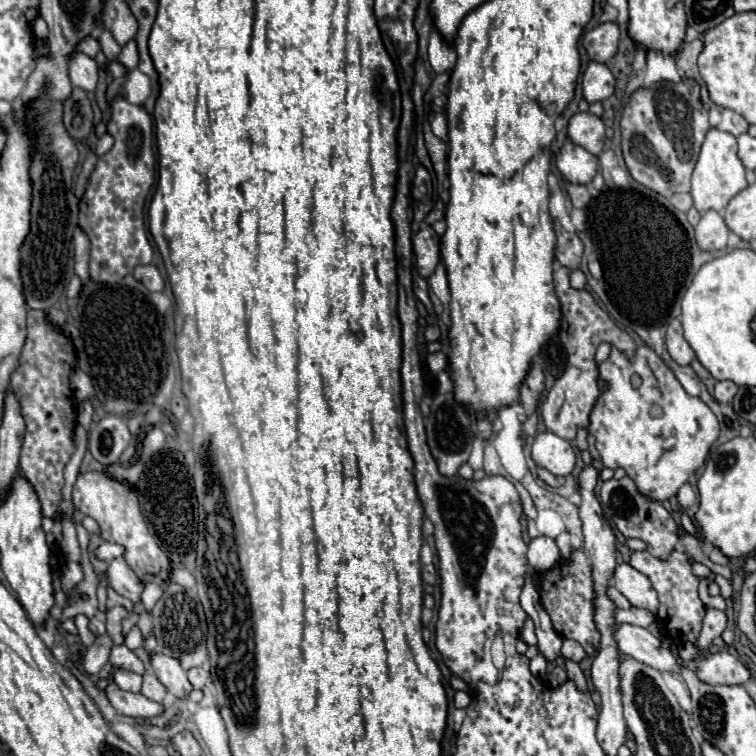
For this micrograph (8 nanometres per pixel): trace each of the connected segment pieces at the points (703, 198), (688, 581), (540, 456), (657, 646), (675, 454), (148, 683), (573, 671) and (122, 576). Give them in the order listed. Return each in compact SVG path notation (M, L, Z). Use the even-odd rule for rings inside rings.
M712 128L706 134L706 140L702 144L700 150L700 158L696 162L694 174L692 174L692 198L694 198L694 208L704 214L708 210L722 210L726 208L726 204L748 186L746 182L746 170L744 164L740 162L738 154L736 154L736 138L728 132L716 130Z
M642 550L642 552L632 552L630 564L636 570L640 570L642 574L646 574L650 578L654 590L658 592L658 600L660 600L658 624L662 626L664 634L676 644L686 644L686 642L696 644L706 606L698 598L698 578L690 570L688 556L684 552L672 550L672 554L666 560L662 560L662 558L648 554L646 550Z
M542 432L534 438L532 460L536 462L536 466L546 468L556 476L568 476L574 470L576 454L568 440L552 432Z
M616 624L612 636L616 640L618 650L632 656L634 660L652 666L656 670L680 672L680 666L676 664L672 652L662 648L660 640L648 628L632 624Z
M640 346L636 350L634 362L630 362L618 348L612 348L608 360L600 364L600 378L606 382L606 388L590 412L588 432L596 438L596 450L600 452L602 464L612 470L624 468L626 474L636 482L638 490L652 500L662 502L672 498L678 488L688 482L688 476L704 464L710 446L718 438L720 428L714 412L700 398L690 396L670 372L670 368L648 346ZM634 374L638 374L642 380L638 388L632 386Z
M146 672L144 684L142 684L142 694L154 702L162 702L166 698L166 688L162 686L162 682L152 672Z
M566 660L566 672L568 672L568 678L570 678L572 682L576 682L578 690L584 690L584 692L588 692L588 684L586 684L584 672L580 670L580 666L578 666L576 662L572 662L572 660Z
M124 558L112 560L110 566L108 566L106 576L108 576L108 580L110 580L110 586L112 586L120 596L130 598L132 602L140 602L144 584L142 584L142 580L128 568L128 564L124 562Z

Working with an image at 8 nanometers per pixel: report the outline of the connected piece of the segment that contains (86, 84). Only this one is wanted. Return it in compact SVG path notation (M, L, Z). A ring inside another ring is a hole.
M76 52L72 54L72 58L68 58L68 76L72 86L92 92L98 82L98 66L90 56Z

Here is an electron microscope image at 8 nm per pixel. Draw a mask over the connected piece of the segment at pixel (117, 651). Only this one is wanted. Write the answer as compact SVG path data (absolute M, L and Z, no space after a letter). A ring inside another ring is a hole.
M124 644L112 648L112 652L110 652L110 664L112 664L112 674L114 674L114 670L118 670L118 668L144 674L144 666L142 666L140 658L138 658L132 650L128 650Z

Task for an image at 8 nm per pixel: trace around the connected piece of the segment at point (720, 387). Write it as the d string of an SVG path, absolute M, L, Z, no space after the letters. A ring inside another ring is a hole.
M728 380L716 382L716 386L714 386L714 398L720 404L730 404L732 398L734 398L734 394L736 394L736 390L738 390L738 386L734 382L728 382Z

